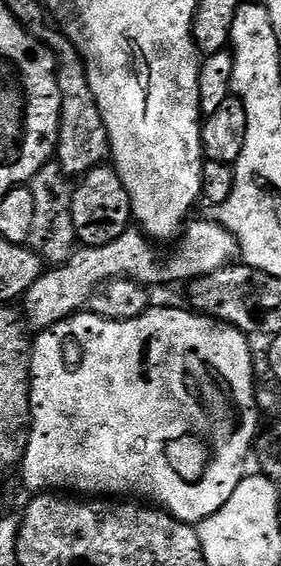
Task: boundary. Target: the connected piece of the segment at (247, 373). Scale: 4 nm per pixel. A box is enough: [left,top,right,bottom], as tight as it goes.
[20,307,258,523]

